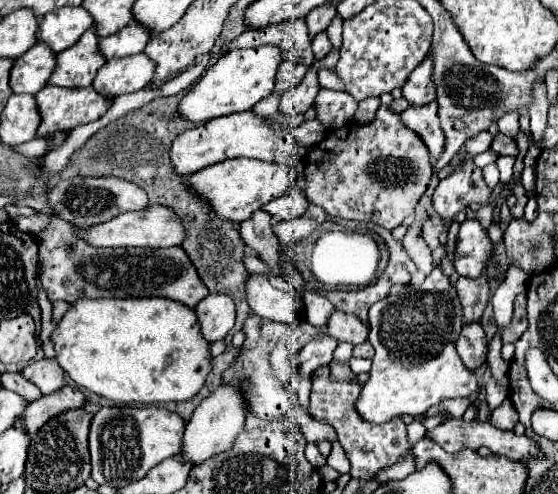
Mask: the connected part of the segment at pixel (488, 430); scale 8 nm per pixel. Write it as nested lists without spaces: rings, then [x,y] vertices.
[[[448,417],[446,423],[438,425],[436,429],[432,429],[430,433],[430,439],[434,439],[434,443],[438,443],[446,453],[454,453],[454,451],[460,451],[462,447],[470,447],[470,449],[478,449],[478,447],[488,447],[492,453],[496,455],[506,455],[508,459],[514,459],[514,461],[520,461],[520,459],[528,459],[528,457],[536,457],[540,451],[536,447],[534,441],[530,441],[526,435],[518,437],[514,435],[512,431],[500,431],[496,427],[492,427],[490,423],[476,423],[476,421],[462,421],[462,419],[454,419],[454,417]]]

